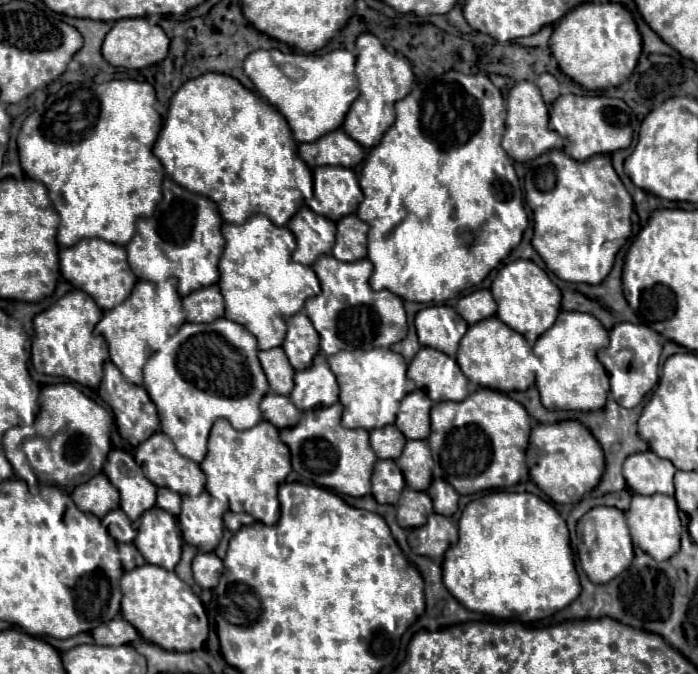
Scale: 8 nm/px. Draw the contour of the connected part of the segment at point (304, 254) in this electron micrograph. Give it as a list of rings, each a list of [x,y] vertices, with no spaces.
[[[302,207],[290,221],[288,229],[296,237],[292,259],[302,265],[312,265],[320,255],[330,255],[336,239],[336,223]]]

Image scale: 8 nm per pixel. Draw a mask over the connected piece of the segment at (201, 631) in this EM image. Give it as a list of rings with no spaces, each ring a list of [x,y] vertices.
[[[142,565],[122,575],[122,615],[150,643],[166,651],[196,651],[208,639],[208,617],[202,601],[174,573],[158,565]]]

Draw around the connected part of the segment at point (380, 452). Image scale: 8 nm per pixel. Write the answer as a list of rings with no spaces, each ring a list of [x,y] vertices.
[[[386,425],[382,429],[370,431],[370,445],[378,459],[398,459],[402,447],[406,445],[406,437],[398,431],[396,425]]]

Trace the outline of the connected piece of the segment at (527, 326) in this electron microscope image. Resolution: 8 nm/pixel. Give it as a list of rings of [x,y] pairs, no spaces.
[[[512,261],[508,265],[502,265],[492,281],[492,297],[498,305],[496,317],[502,319],[510,329],[518,331],[520,335],[526,337],[530,345],[536,343],[536,339],[554,325],[558,313],[560,313],[560,289],[550,281],[546,271],[542,271],[536,263],[532,261]]]

